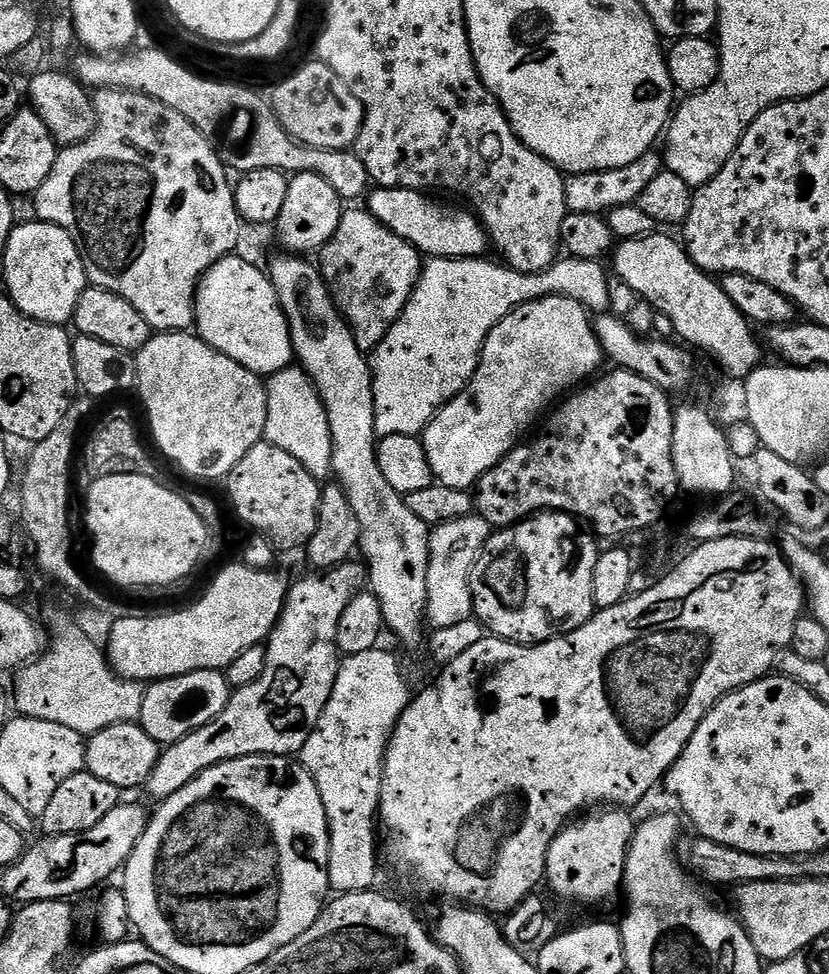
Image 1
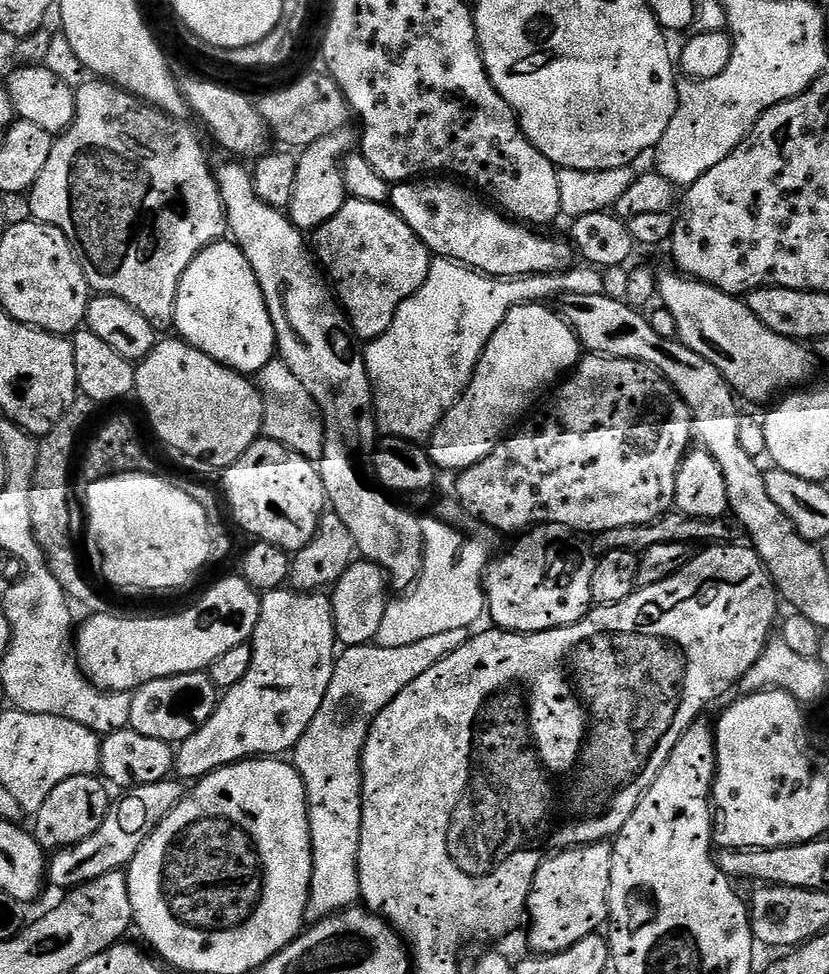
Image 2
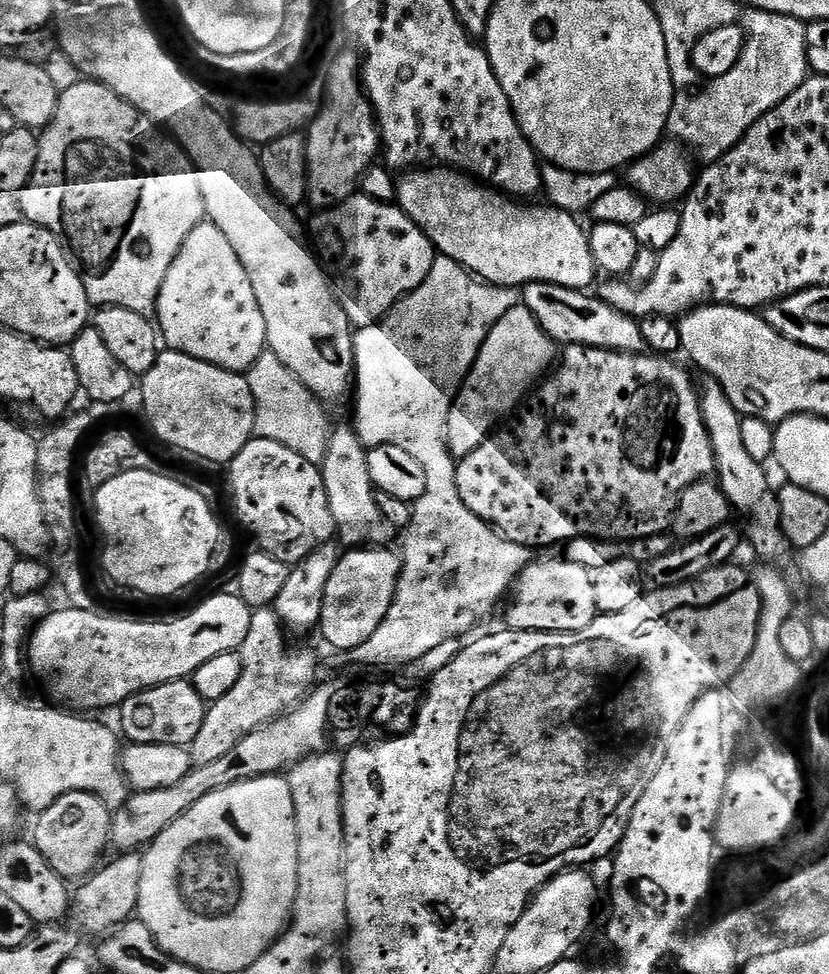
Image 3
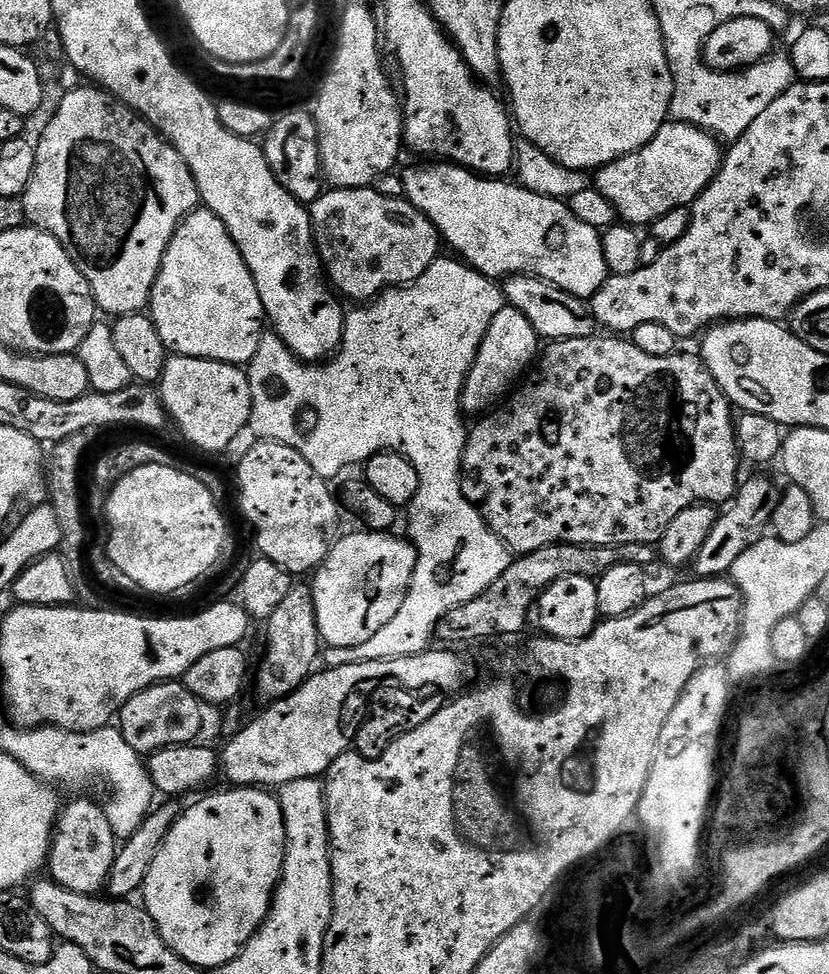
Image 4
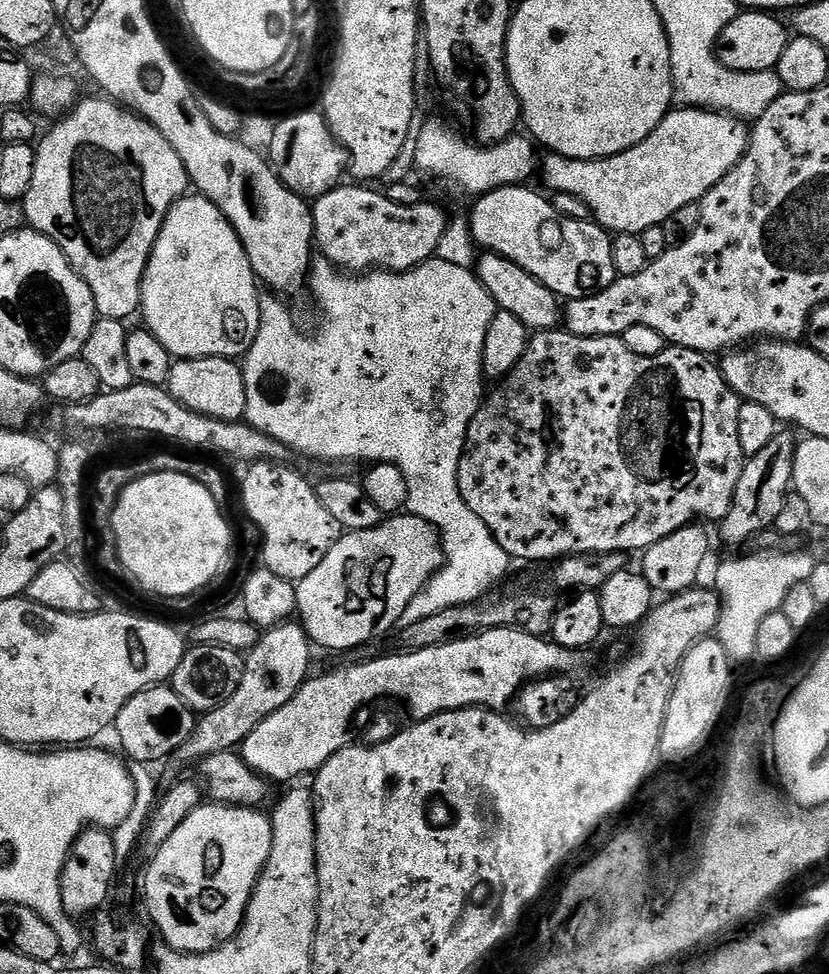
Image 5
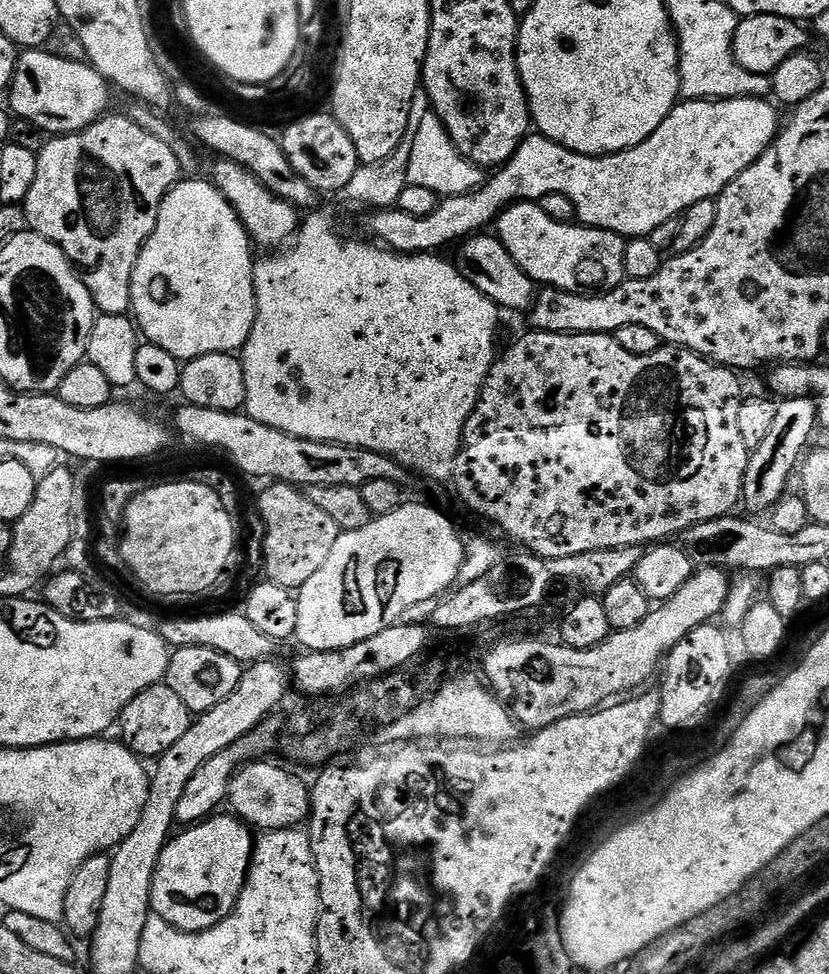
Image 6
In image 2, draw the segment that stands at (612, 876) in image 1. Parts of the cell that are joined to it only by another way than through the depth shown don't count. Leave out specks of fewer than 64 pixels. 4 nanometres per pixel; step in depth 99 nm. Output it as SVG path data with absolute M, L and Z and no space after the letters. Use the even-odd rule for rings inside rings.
M586 844L557 852L544 861L532 883L527 915L532 916L528 944L533 953L553 956L582 938L599 933L608 919L612 844Z

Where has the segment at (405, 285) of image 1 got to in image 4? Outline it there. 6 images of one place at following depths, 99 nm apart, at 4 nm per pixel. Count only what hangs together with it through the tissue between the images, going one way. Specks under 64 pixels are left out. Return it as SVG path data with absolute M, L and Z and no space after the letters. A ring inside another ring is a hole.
M372 186L321 191L320 197L310 205L310 215L312 239L323 271L331 287L341 297L349 296L356 300L352 302L375 300L387 289L412 284L422 278L432 264L437 263L439 256L436 255L442 249L440 231L432 225L430 218L426 218L426 214L418 211L408 200L386 198L383 194L378 194Z

